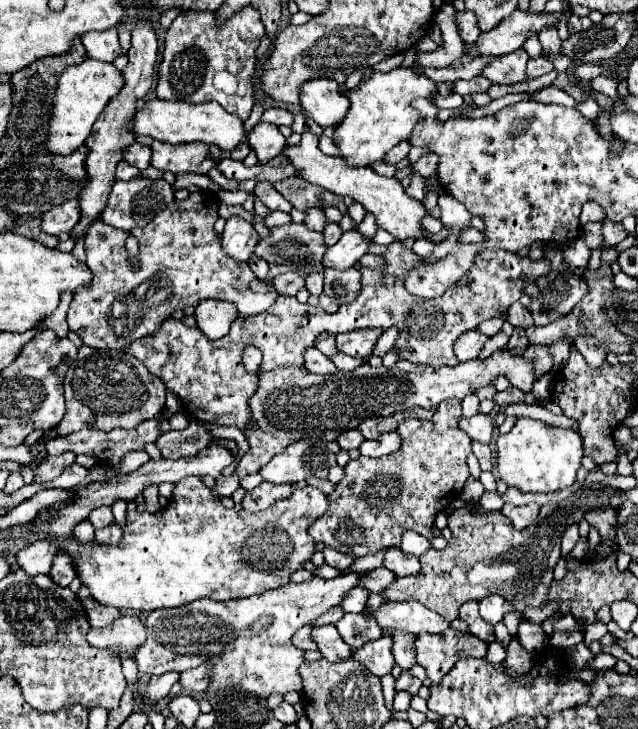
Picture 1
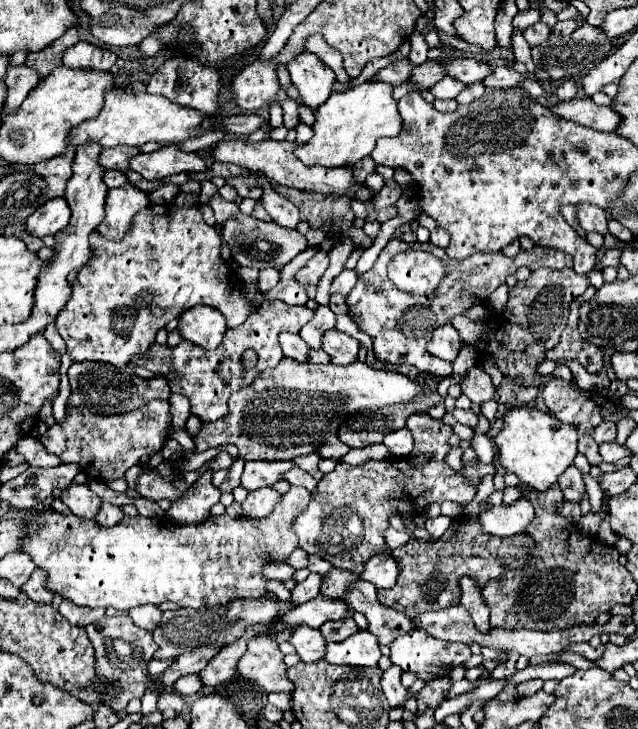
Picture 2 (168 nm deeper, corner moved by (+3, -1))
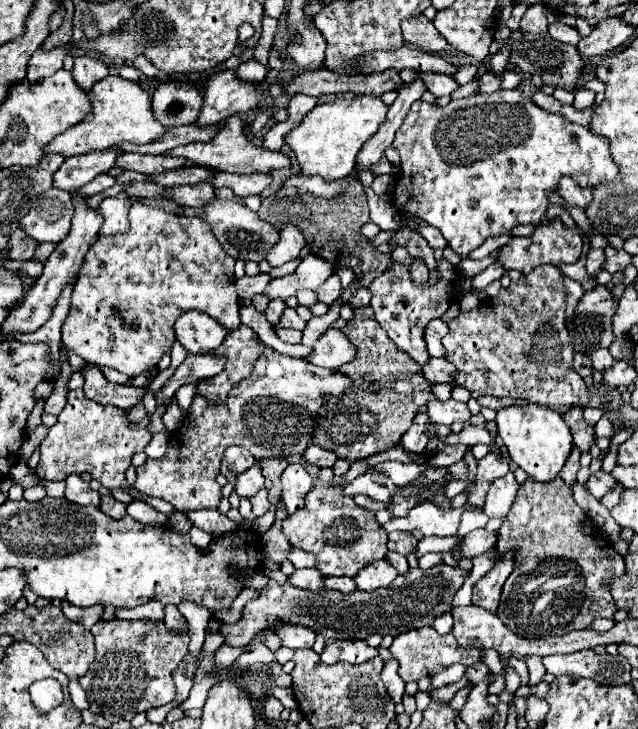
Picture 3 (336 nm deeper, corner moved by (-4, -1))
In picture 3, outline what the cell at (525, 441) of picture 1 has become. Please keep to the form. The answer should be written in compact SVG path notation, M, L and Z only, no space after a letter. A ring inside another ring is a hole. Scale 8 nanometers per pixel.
M538 404L508 406L496 412L496 424L498 434L504 440L508 454L516 466L526 470L528 476L536 478L538 482L548 482L558 476L572 450L572 434L568 424L556 410Z

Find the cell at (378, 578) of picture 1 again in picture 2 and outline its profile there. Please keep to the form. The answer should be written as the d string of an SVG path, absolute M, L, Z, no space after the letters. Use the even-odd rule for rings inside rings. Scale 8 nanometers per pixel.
M333 568L333 570L323 578L321 594L331 596L331 598L343 596L343 594L347 594L347 592L351 590L351 584L355 584L355 582L359 582L359 580L361 580L361 574Z

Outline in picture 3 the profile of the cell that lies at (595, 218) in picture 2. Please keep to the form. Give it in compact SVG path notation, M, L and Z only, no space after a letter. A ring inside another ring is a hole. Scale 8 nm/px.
M560 178L560 188L556 188L556 192L570 204L580 206L582 210L588 208L588 204L592 202L592 190L590 188L580 188L572 178Z

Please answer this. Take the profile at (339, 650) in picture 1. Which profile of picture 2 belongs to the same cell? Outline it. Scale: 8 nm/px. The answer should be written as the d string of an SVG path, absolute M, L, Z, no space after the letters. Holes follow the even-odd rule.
M299 626L295 630L295 634L289 638L289 642L295 646L295 650L303 662L317 662L317 660L323 660L323 656L325 656L327 640L321 634L321 630L317 630L317 628Z

